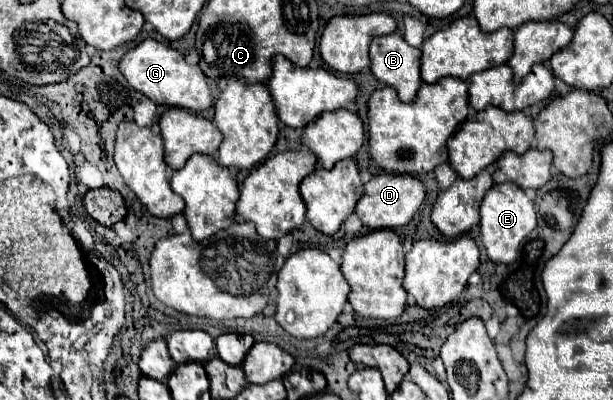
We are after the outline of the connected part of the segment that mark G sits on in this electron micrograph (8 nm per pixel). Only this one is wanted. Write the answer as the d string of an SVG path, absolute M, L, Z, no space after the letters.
M153 38L143 40L139 46L131 48L121 64L119 70L127 78L127 82L147 98L151 98L155 104L163 104L169 108L183 108L189 112L205 112L213 104L213 96L207 84L207 76L201 72L199 64L187 64L185 56L169 48Z

